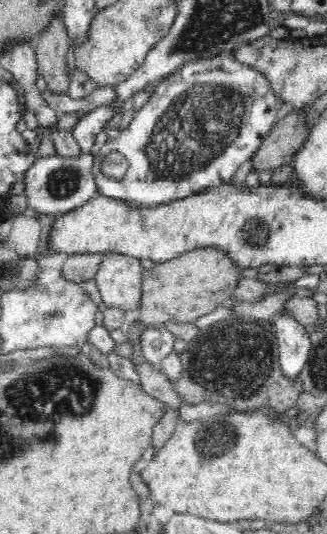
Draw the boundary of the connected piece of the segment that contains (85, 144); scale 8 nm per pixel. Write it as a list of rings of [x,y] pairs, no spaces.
[[[101,105],[93,109],[89,115],[81,117],[81,121],[77,121],[71,131],[73,136],[77,138],[82,153],[91,153],[91,149],[97,143],[97,135],[101,133],[101,127],[103,127],[107,120],[114,117],[114,111],[115,108],[113,106]]]

